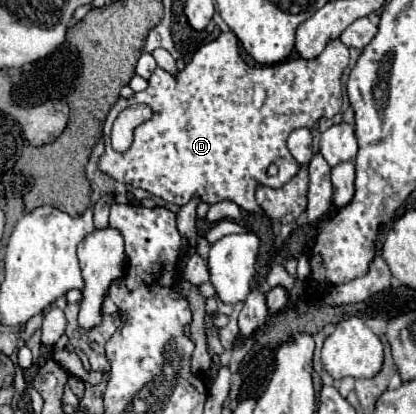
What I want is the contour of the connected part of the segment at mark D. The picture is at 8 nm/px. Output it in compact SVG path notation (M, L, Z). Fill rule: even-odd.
M232 31L220 33L218 39L214 39L214 41L210 41L210 43L205 43L196 51L194 57L192 57L192 61L190 61L182 71L178 71L178 73L166 73L164 69L158 67L158 69L152 73L152 77L148 79L148 89L146 89L146 91L140 91L140 93L136 93L136 95L130 97L130 99L120 97L120 99L116 101L116 105L110 109L110 113L108 113L106 121L104 121L104 143L106 143L106 151L104 151L104 155L100 157L98 167L100 167L102 173L110 175L112 179L116 179L116 181L120 181L120 183L124 183L124 185L140 187L140 189L148 191L150 195L164 199L164 201L170 203L170 205L182 207L182 205L186 205L186 201L192 201L194 197L198 197L200 201L204 201L204 203L208 203L208 205L214 205L214 203L220 203L220 201L234 201L242 211L254 213L254 215L262 215L262 209L260 209L260 205L256 203L256 189L258 189L258 185L264 185L264 187L282 187L282 185L286 185L286 183L298 173L298 169L300 169L300 165L296 163L296 159L292 157L292 153L286 149L286 139L288 139L288 135L290 135L294 129L300 129L300 127L312 129L314 123L318 123L318 119L322 119L322 117L332 119L336 113L340 113L340 109L342 109L342 81L340 81L340 79L342 79L342 71L348 67L348 59L350 59L350 57L348 57L348 47L346 47L340 39L334 39L334 41L330 41L330 43L326 45L326 49L324 49L316 59L310 59L310 61L290 59L290 61L282 61L282 63L276 63L276 65L270 65L270 67L250 67L250 65L242 59L242 55L238 53L238 39L236 39L236 35L234 35ZM128 103L148 103L148 105L152 107L154 115L152 115L150 121L146 121L144 125L140 125L140 127L134 131L134 141L132 141L130 149L124 151L124 153L120 153L120 151L114 151L112 145L110 145L110 129L112 129L112 123L114 123L114 119L118 117L118 113L120 113L124 107L128 107ZM270 165L276 165L276 167L278 167L278 173L276 173L274 177L268 175L268 167L270 167Z

